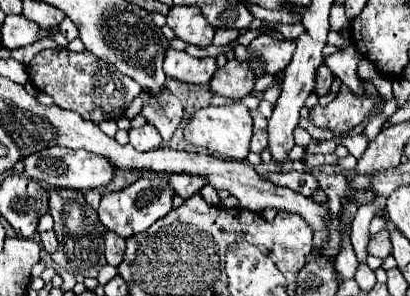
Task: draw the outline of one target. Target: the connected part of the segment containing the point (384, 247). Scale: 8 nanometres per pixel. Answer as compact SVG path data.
M380 229L376 235L372 235L370 239L370 245L368 245L368 251L370 255L374 257L388 257L390 251L392 251L392 243L390 243L390 237L388 237L388 231L386 229Z

